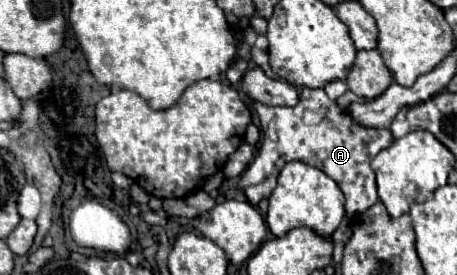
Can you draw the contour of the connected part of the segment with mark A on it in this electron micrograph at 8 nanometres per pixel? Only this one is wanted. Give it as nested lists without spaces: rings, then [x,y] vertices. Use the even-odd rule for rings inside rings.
[[[321,88],[311,90],[311,96],[307,100],[299,100],[297,106],[273,108],[261,102],[253,102],[253,108],[261,120],[263,144],[255,160],[239,178],[239,188],[243,188],[251,204],[257,204],[261,198],[267,198],[273,192],[281,168],[291,160],[307,162],[323,170],[329,178],[337,182],[339,190],[345,196],[345,216],[349,220],[357,214],[363,214],[369,206],[373,206],[379,200],[375,174],[369,164],[381,150],[393,144],[393,136],[389,130],[355,126],[353,120],[345,112],[341,112],[339,106],[333,100],[329,100],[325,90]],[[307,110],[313,110],[317,114],[319,120],[315,124],[303,122],[303,114]]]

